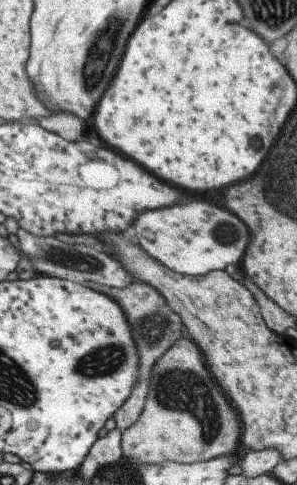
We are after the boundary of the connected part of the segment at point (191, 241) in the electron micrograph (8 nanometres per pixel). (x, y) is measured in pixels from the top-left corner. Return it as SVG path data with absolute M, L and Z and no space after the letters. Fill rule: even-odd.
M208 201L145 211L133 227L139 245L148 255L174 271L194 277L236 263L251 239L247 225L236 214Z

